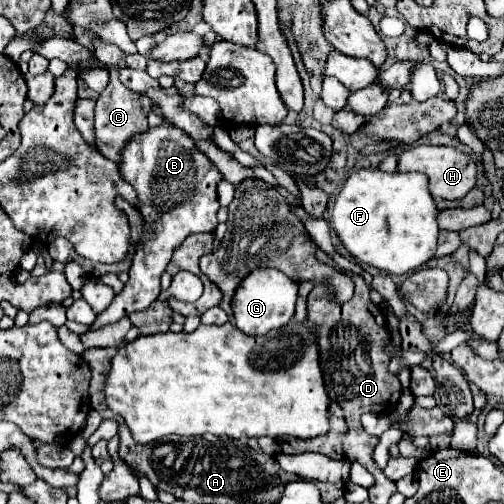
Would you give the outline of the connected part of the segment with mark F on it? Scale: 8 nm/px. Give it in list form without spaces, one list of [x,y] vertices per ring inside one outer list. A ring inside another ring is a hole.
[[[357,170],[353,172],[345,184],[343,190],[335,198],[333,216],[331,216],[333,230],[337,232],[339,242],[345,246],[349,256],[365,266],[377,268],[385,274],[407,274],[417,270],[421,264],[433,258],[435,246],[437,246],[437,206],[435,200],[429,194],[427,188],[427,176],[425,174],[401,174],[401,172],[381,172],[381,170]]]

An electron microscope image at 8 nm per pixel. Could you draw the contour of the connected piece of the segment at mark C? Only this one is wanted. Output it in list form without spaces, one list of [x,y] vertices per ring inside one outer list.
[[[117,64],[117,66],[109,66],[109,74],[111,74],[111,82],[109,86],[103,90],[103,94],[97,98],[95,104],[95,134],[97,134],[97,148],[99,152],[113,160],[115,164],[121,164],[121,150],[133,140],[135,134],[143,134],[145,130],[149,130],[147,126],[147,116],[139,110],[137,98],[139,94],[133,90],[127,90],[119,78],[117,78],[117,70],[123,68],[125,64]]]

